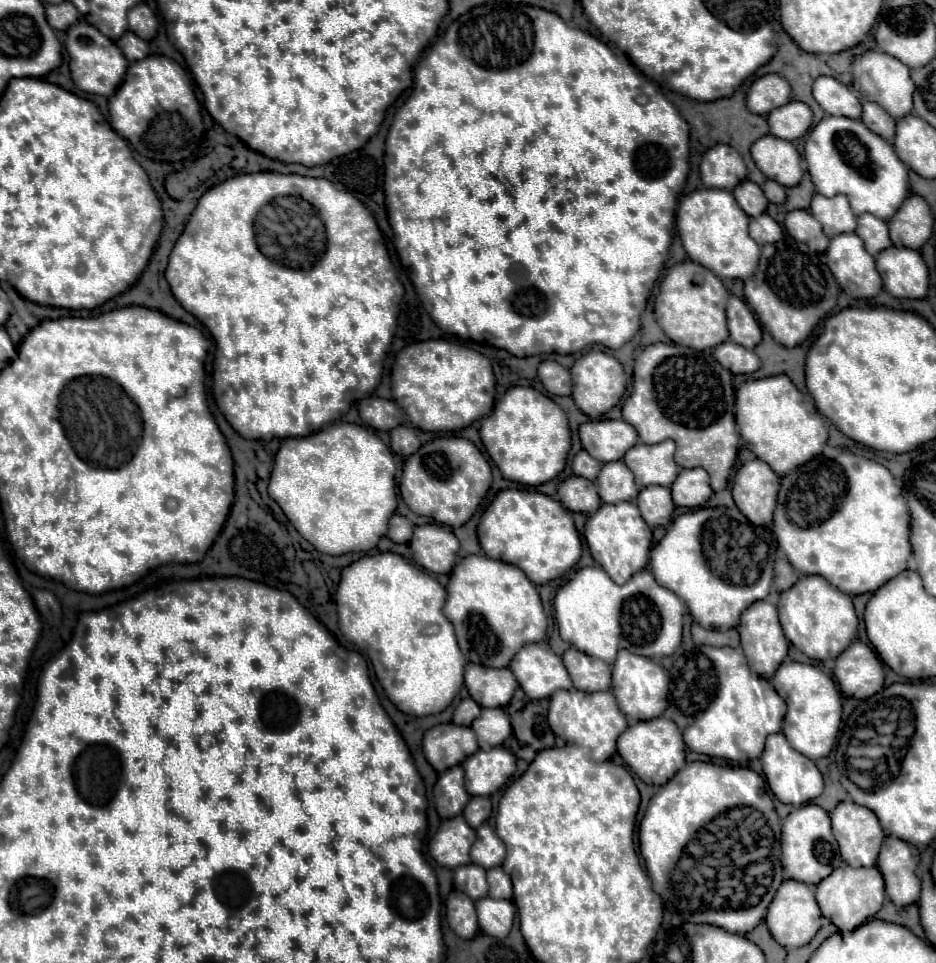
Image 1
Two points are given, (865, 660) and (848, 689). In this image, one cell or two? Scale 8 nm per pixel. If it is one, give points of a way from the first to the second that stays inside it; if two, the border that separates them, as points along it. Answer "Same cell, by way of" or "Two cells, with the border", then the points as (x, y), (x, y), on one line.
Same cell, by way of (860, 675)

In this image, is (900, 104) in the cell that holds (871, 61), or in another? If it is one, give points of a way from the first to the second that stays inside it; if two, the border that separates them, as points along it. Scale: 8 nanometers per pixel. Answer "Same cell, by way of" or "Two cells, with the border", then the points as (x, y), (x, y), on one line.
Same cell, by way of (890, 90)

